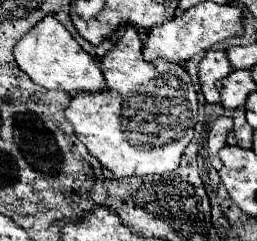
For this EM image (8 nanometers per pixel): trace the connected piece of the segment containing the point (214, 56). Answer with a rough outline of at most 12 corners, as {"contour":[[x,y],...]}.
{"contour":[[223,49],[209,51],[199,63],[207,103],[219,101],[215,83],[231,73]]}

